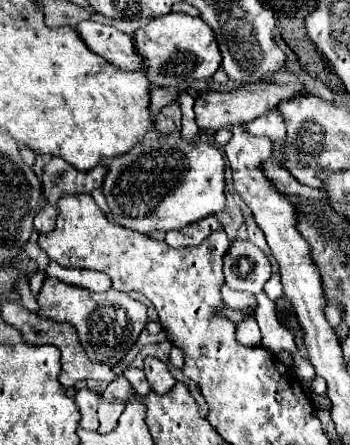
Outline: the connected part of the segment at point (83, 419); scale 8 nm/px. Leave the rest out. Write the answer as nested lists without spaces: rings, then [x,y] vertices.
[[[80,389],[76,393],[76,405],[80,409],[80,427],[98,429],[98,393],[90,389]]]

